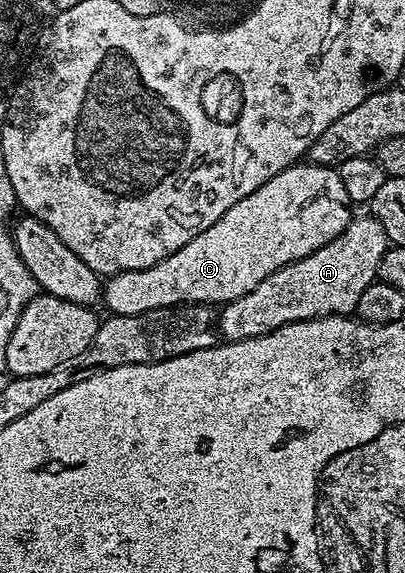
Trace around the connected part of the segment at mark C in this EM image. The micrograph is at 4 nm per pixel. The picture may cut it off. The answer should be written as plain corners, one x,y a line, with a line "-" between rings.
298,162
243,197
239,205
231,205
211,229
203,229
179,253
171,253
171,257
146,271
108,276
103,283
103,303
114,315
147,313
160,307
178,307
180,303
230,303
243,293
251,293
259,281
271,277
283,265
299,261
339,237
349,224
349,210
347,189
343,189
336,169

